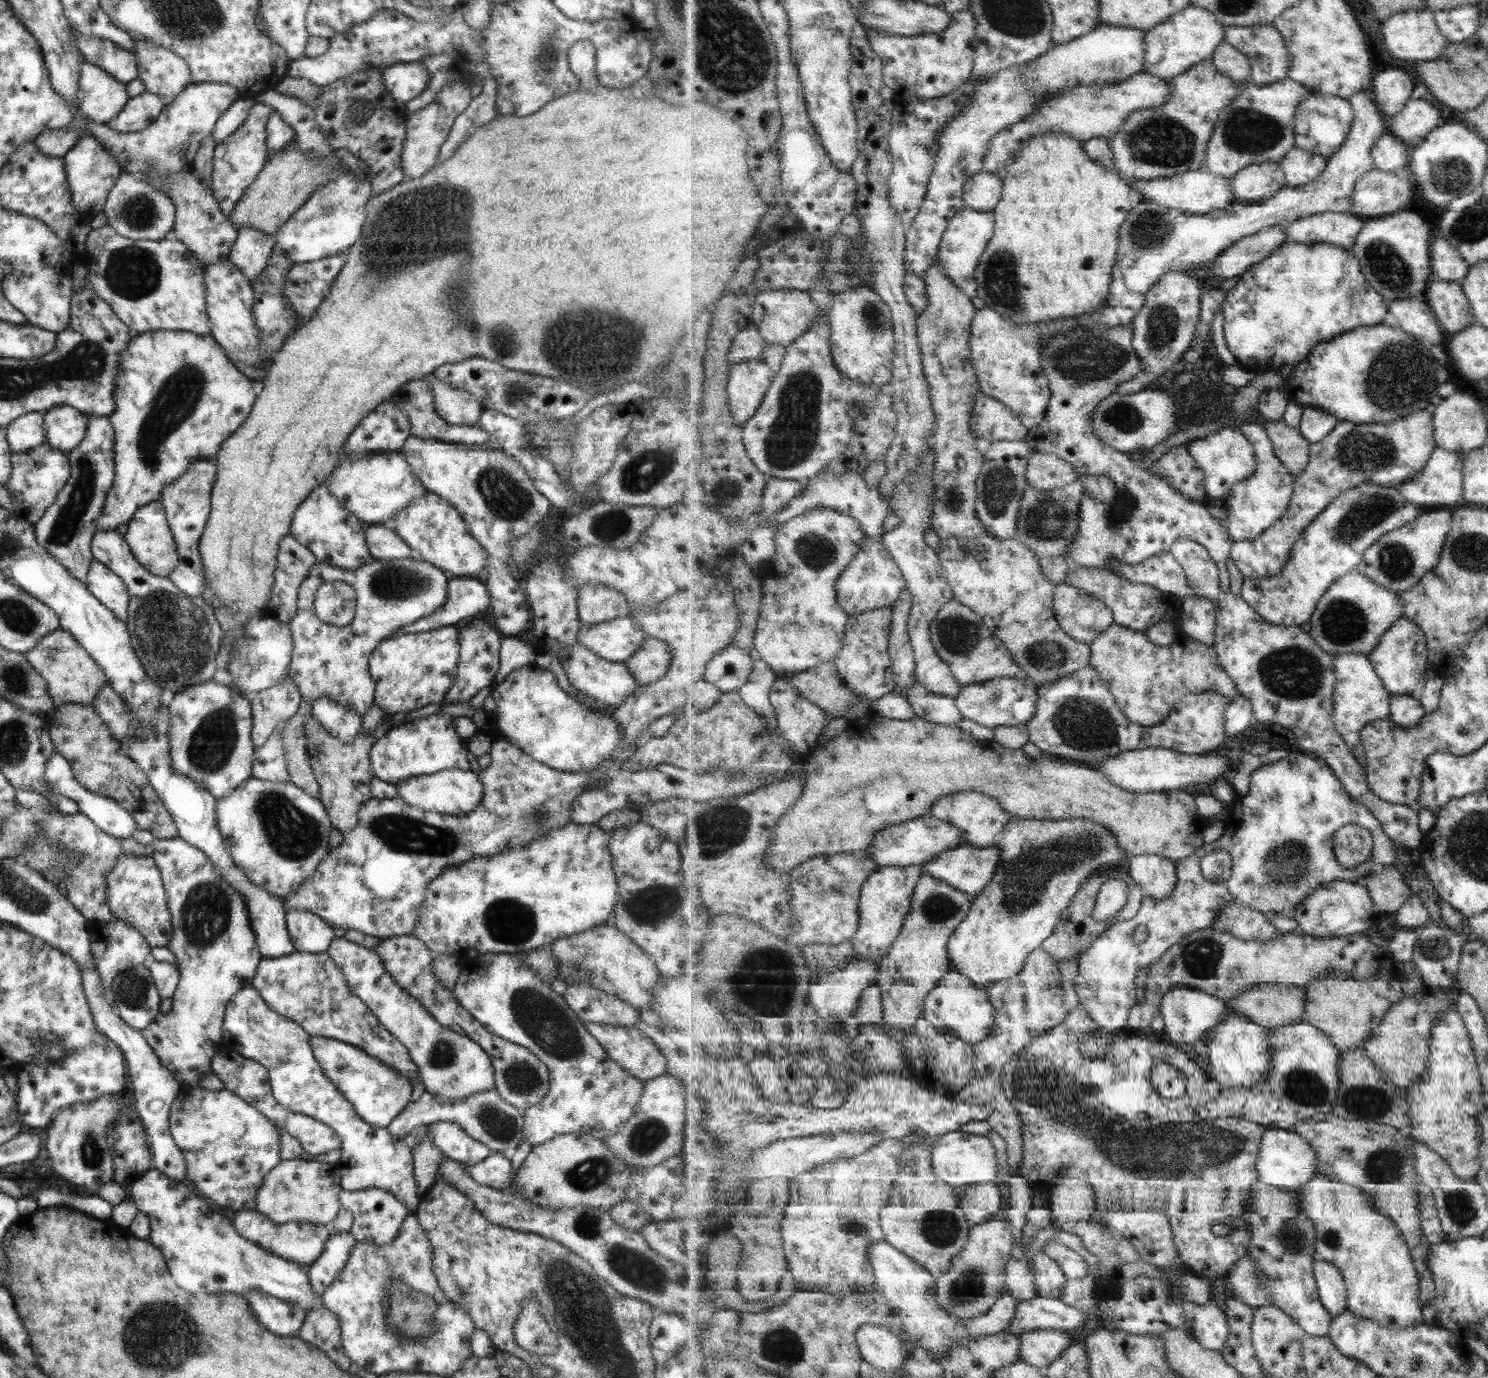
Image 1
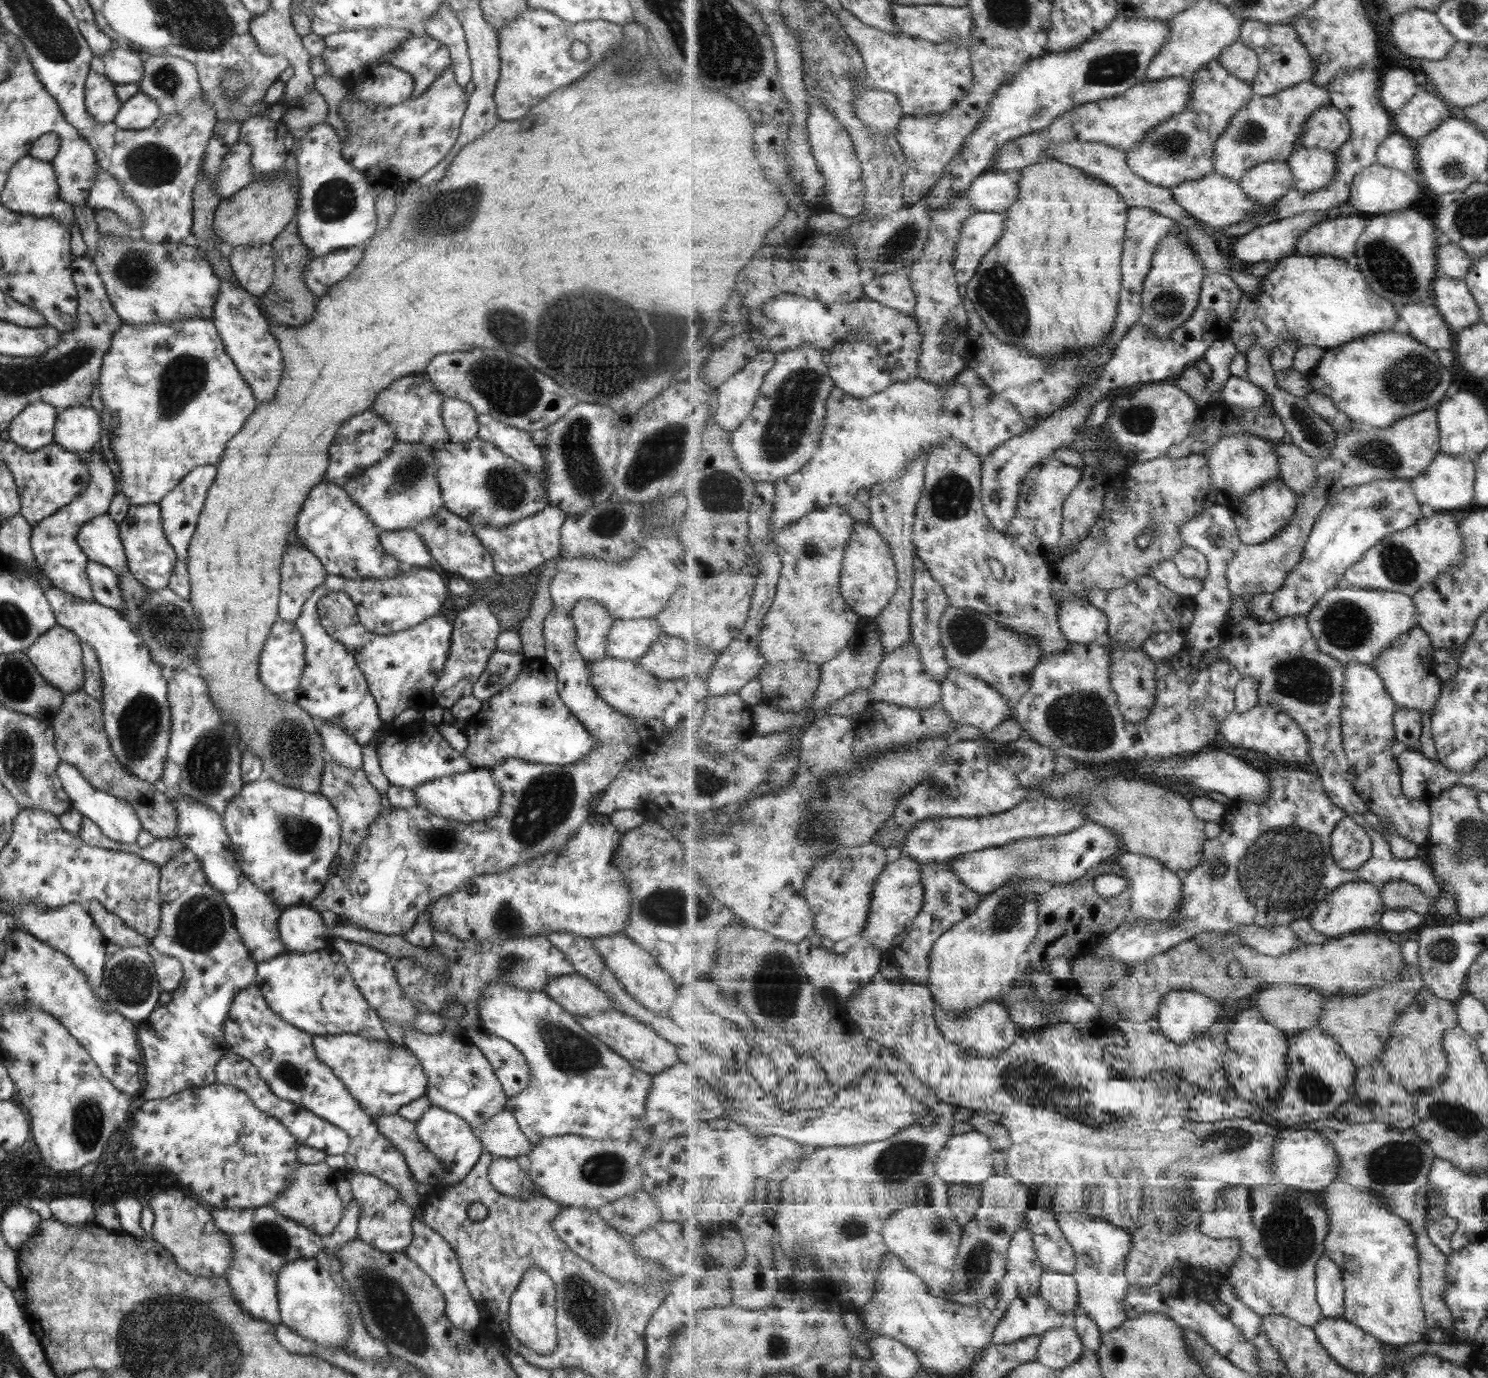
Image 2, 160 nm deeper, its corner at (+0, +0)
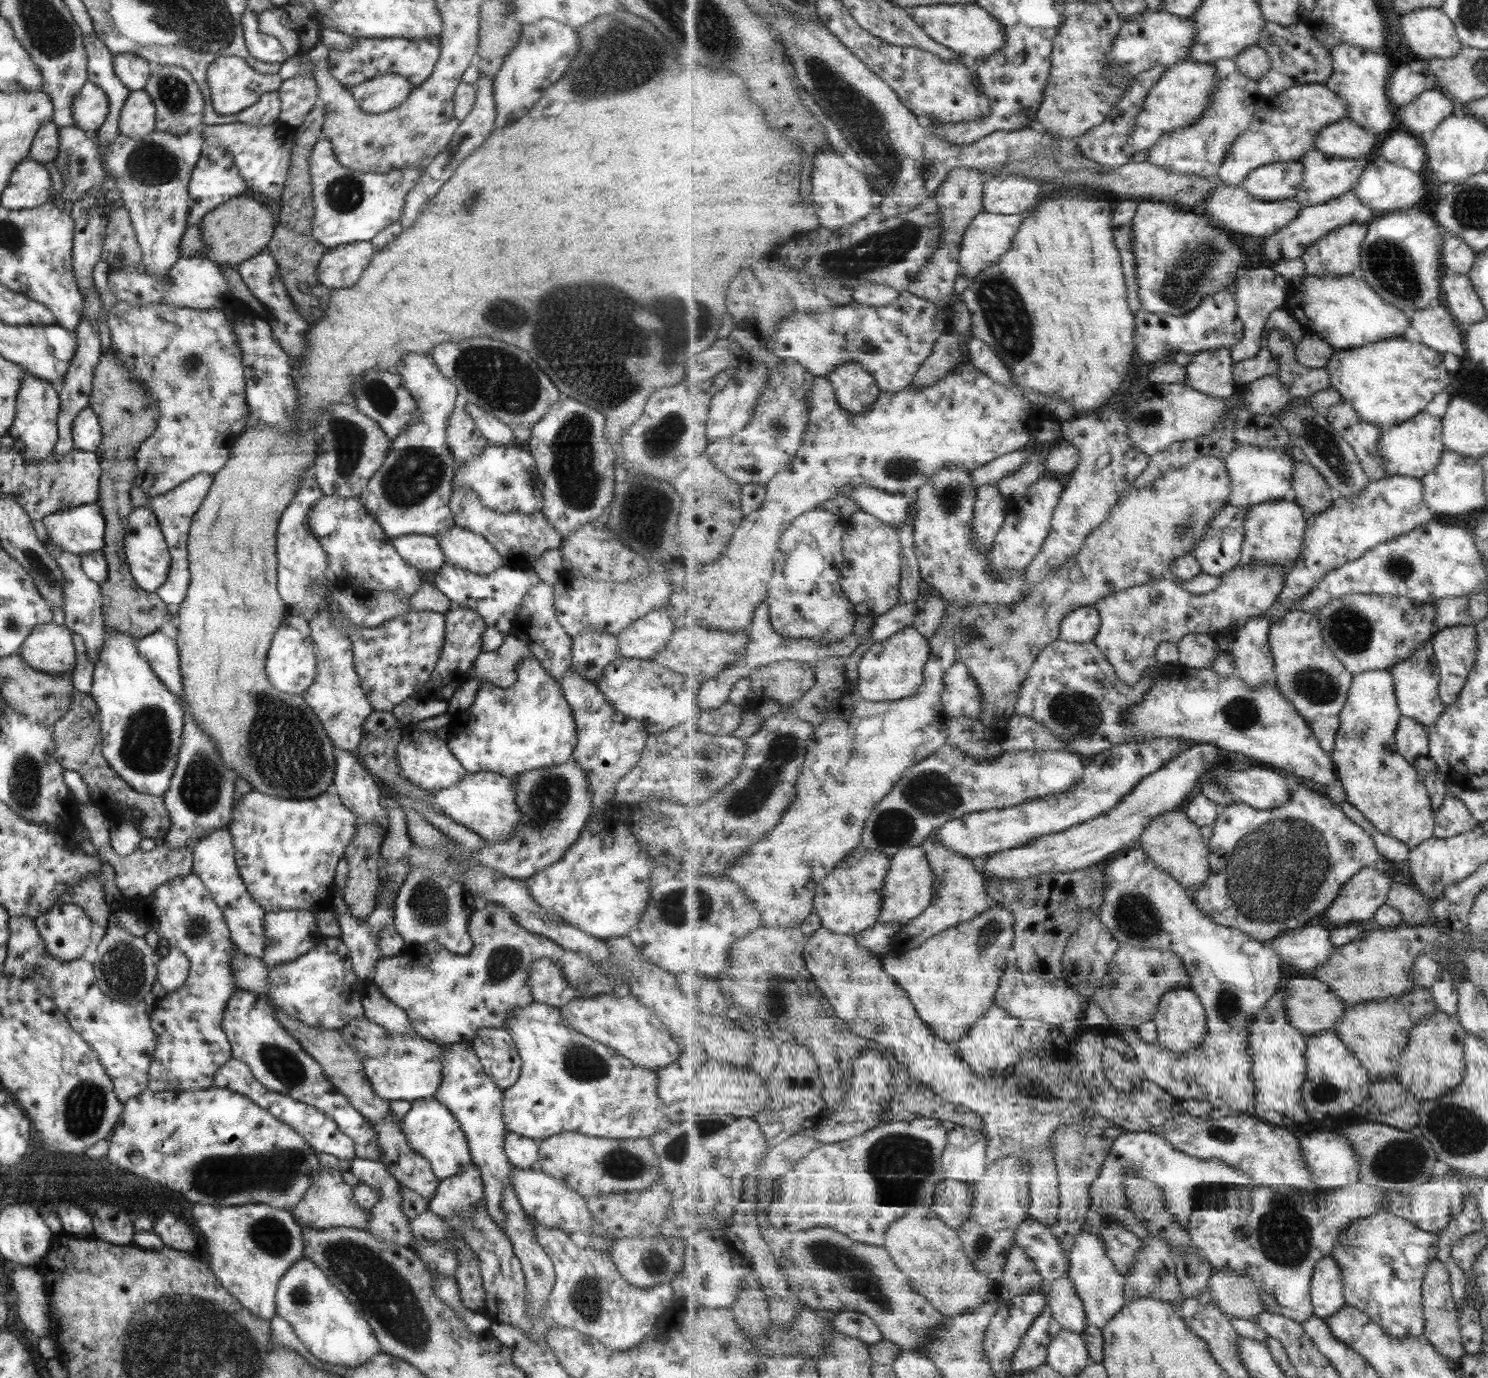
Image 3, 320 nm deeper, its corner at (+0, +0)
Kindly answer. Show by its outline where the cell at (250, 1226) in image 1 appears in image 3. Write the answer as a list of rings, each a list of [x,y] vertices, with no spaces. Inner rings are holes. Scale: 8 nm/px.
[[[194,1203],[191,1214],[199,1237],[204,1240],[207,1256],[205,1264],[216,1276],[218,1283],[251,1314],[269,1320],[275,1315],[274,1294],[281,1275],[303,1259],[301,1228],[293,1221],[290,1212],[265,1204],[217,1207]]]

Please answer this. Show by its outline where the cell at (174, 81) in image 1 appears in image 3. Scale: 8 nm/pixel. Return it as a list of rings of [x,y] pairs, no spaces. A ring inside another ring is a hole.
[[[148,63],[150,75],[143,90],[151,98],[155,109],[154,130],[167,132],[174,137],[187,134],[202,125],[203,99],[191,75],[180,66]]]

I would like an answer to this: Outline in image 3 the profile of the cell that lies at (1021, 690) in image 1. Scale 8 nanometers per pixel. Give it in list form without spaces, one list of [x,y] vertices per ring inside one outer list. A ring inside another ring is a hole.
[[[957,660],[945,673],[944,685],[942,701],[950,718],[983,718],[983,694],[976,678],[963,661]]]

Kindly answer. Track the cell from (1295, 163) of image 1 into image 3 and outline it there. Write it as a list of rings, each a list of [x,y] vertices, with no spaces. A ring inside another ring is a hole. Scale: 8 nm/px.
[[[1319,149],[1310,150],[1301,160],[1304,166],[1304,181],[1301,183],[1300,192],[1295,197],[1303,207],[1325,204],[1352,190],[1353,185],[1360,181],[1365,172],[1370,157],[1359,159],[1341,159],[1330,157]]]

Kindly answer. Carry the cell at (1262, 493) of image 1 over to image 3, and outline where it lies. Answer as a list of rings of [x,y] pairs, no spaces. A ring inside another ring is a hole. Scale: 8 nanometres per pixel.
[[[1291,496],[1278,498],[1247,507],[1245,517],[1246,533],[1240,566],[1254,568],[1260,564],[1282,564],[1286,572],[1290,572],[1295,566],[1301,564],[1301,551],[1304,548],[1308,521],[1300,503],[1293,500]]]

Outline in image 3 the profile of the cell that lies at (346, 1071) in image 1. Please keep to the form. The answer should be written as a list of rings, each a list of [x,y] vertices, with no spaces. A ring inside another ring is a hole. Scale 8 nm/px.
[[[364,1015],[344,1024],[339,1032],[358,1054],[366,1080],[379,1098],[387,1102],[394,1100],[411,1102],[430,1099],[437,1092],[442,1077],[440,1058],[445,1044],[425,1040],[415,1033],[390,1035],[382,1026],[367,1020]]]

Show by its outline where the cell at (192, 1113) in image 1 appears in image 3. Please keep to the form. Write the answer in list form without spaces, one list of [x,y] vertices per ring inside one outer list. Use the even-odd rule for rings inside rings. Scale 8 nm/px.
[[[215,1086],[177,1092],[145,1090],[122,1105],[119,1123],[107,1136],[106,1158],[135,1176],[183,1194],[187,1202],[217,1207],[265,1204],[290,1212],[320,1169],[317,1153],[297,1131],[231,1090]]]

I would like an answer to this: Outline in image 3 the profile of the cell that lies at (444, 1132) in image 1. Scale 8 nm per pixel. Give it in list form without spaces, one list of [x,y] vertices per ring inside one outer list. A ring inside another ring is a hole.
[[[436,1098],[412,1100],[403,1118],[399,1119],[399,1126],[411,1148],[429,1161],[439,1180],[460,1173],[469,1164],[470,1152],[459,1123]]]

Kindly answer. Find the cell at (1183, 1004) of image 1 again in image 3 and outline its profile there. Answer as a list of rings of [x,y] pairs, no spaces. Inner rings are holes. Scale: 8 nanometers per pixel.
[[[1190,988],[1170,990],[1160,999],[1160,1005],[1154,1017],[1158,1028],[1158,1039],[1165,1048],[1179,1055],[1201,1048],[1208,1033],[1208,1017],[1201,998]]]

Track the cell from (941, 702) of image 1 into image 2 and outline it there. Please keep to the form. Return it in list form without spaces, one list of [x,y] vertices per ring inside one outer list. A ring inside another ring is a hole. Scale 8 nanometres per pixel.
[[[911,641],[901,648],[887,651],[877,671],[876,684],[872,686],[871,700],[888,702],[902,707],[928,709],[943,702],[940,682],[934,681],[925,670],[918,646]]]

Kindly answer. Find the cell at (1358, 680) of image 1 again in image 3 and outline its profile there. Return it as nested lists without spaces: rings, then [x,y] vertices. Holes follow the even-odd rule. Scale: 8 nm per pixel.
[[[1369,670],[1354,675],[1348,702],[1341,711],[1341,727],[1337,734],[1337,748],[1332,760],[1341,783],[1345,784],[1348,801],[1381,832],[1401,840],[1409,848],[1415,848],[1435,836],[1436,815],[1432,809],[1432,797],[1425,787],[1424,776],[1419,774],[1418,769],[1397,750],[1396,733],[1401,716],[1396,682],[1390,670]]]

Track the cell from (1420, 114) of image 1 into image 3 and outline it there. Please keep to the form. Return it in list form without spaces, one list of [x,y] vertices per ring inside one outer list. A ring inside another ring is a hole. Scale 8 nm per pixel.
[[[1439,88],[1426,90],[1415,102],[1401,107],[1401,118],[1413,134],[1425,132],[1425,136],[1430,135],[1445,118],[1453,114],[1455,106],[1451,98]]]

